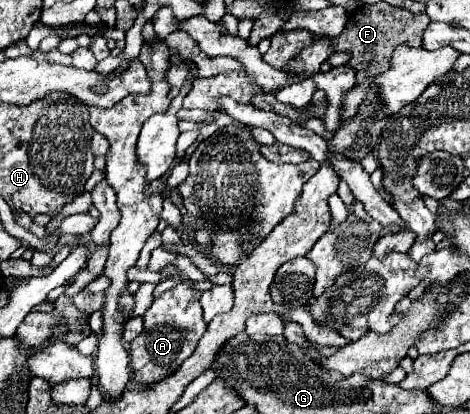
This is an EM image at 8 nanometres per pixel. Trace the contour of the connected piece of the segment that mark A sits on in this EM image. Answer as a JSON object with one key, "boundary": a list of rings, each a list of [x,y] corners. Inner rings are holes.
{"boundary":[[[165,265],[161,271],[167,279],[181,277],[183,281],[175,285],[173,289],[165,291],[161,297],[157,297],[151,307],[143,315],[143,331],[129,343],[129,355],[131,355],[131,367],[135,371],[135,377],[139,383],[149,385],[155,383],[169,373],[173,373],[195,349],[197,341],[203,337],[207,323],[203,321],[203,309],[199,303],[201,291],[193,287],[193,281],[185,277],[175,265]]]}

